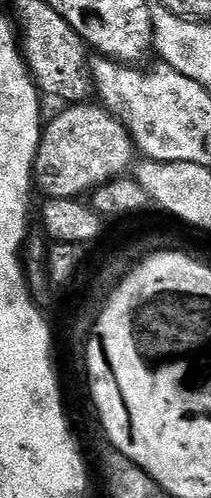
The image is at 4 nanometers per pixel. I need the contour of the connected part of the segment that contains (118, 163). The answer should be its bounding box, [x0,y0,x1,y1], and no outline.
[34,103,138,198]

